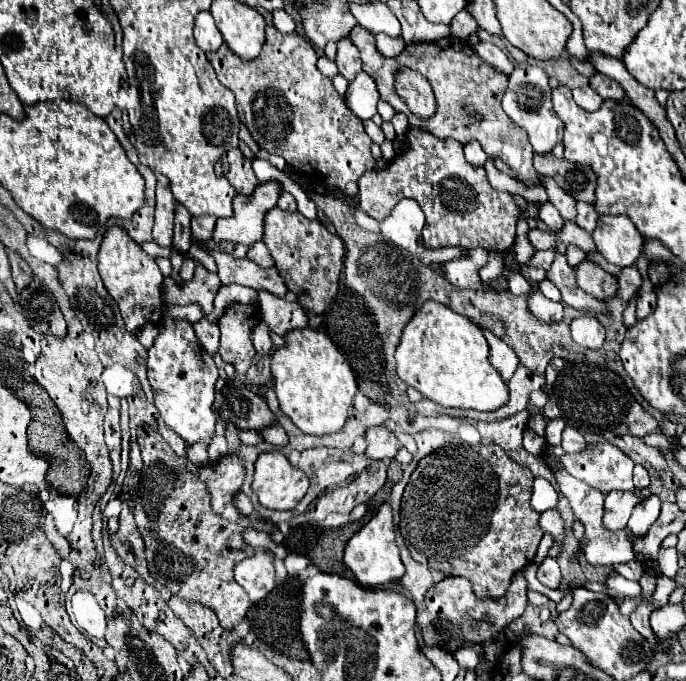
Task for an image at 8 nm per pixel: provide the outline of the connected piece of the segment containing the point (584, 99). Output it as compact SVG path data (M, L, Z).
M580 87L580 89L572 89L572 97L574 101L586 109L586 111L596 111L602 105L602 97L596 95L596 91L592 87Z

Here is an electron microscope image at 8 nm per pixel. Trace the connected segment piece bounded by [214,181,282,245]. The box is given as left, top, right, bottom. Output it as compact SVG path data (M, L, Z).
M262 183L254 189L252 195L234 197L234 215L216 221L214 239L230 239L244 245L254 245L264 235L264 215L276 207L278 195L282 189L278 183Z

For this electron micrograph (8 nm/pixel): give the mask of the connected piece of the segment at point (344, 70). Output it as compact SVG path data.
M348 37L338 41L336 65L338 65L338 71L340 71L348 81L352 81L352 79L356 77L356 73L362 71L362 61L360 61L358 49L356 49L356 45L354 45Z

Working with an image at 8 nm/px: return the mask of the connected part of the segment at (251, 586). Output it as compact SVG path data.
M256 551L254 557L244 559L234 567L234 579L250 601L266 597L274 589L274 577L274 557L266 551Z

